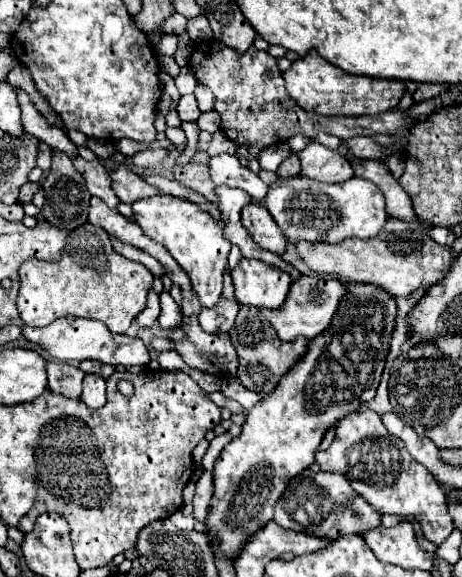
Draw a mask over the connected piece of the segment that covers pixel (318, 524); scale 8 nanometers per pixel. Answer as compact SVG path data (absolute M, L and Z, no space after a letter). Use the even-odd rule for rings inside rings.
M303 470L295 476L285 488L283 496L275 504L273 520L289 530L297 530L303 534L311 534L317 538L337 540L345 534L365 534L377 526L381 526L381 512L377 512L367 500L363 500L349 484L347 476L341 472L313 472ZM283 504L297 504L297 508L287 512Z

